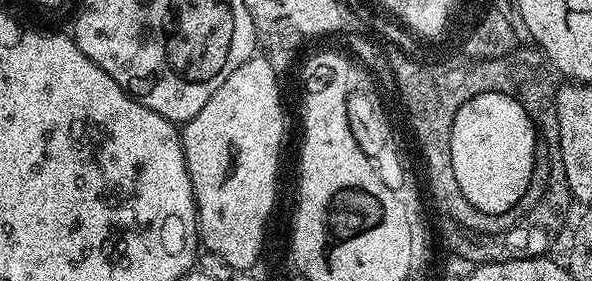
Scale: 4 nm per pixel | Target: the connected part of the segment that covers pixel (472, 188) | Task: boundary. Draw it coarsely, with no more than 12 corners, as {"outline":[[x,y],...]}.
{"outline":[[502,95],[474,96],[451,125],[458,184],[506,207],[536,129]]}

